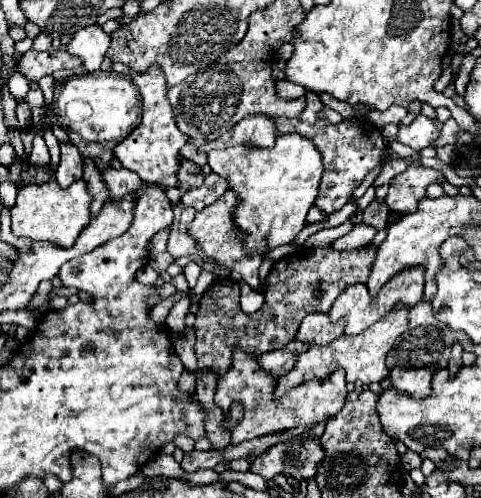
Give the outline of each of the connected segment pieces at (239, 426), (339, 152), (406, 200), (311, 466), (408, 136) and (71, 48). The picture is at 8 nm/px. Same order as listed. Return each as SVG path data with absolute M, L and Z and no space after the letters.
M240 349L234 351L232 369L228 369L226 377L222 377L222 381L218 381L218 391L214 397L216 405L224 413L230 413L230 407L234 403L240 403L244 409L242 419L236 425L232 425L232 429L230 429L234 445L254 439L254 437L282 433L282 431L294 429L294 427L308 427L308 425L324 423L326 419L334 417L342 409L344 399L348 395L346 379L344 379L342 371L332 373L326 381L308 381L306 385L298 385L298 387L290 389L290 393L286 393L286 397L278 399L278 403L274 403L274 395L272 395L274 383L276 381L272 379L272 375L258 367L254 355L248 355Z
M306 93L306 107L298 117L274 117L274 125L276 125L276 135L286 135L286 133L298 133L306 139L310 139L316 149L322 155L324 161L324 175L320 181L320 189L318 189L318 197L314 201L314 205L324 211L326 215L340 211L352 197L352 191L364 181L364 177L368 175L368 171L372 171L384 149L386 149L386 141L380 135L380 129L376 129L374 125L370 125L368 121L358 121L358 119L344 119L338 125L328 123L324 117L320 117L320 111L324 109L324 103L314 95L314 93Z
M412 163L404 173L392 177L390 189L386 195L386 205L396 215L414 213L418 207L418 201L426 197L426 187L430 183L442 185L446 181L444 173L432 167L422 167L418 163Z
M318 439L306 443L292 441L278 443L262 455L254 457L250 469L264 479L272 479L278 473L284 473L286 477L296 477L302 481L314 477L318 461L322 461L322 447L318 445Z
M418 115L408 127L400 127L398 131L398 141L412 147L414 151L420 151L424 147L430 147L436 139L438 139L440 131L434 125L432 119L428 119L426 115Z
M94 23L74 33L72 41L68 43L68 53L78 55L86 71L92 73L100 69L108 47L110 47L110 35L98 23Z

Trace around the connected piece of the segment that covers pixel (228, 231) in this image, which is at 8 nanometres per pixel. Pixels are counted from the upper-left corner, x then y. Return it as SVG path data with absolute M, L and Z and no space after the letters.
M226 191L218 201L214 201L210 207L204 207L202 211L196 213L194 221L188 227L188 233L194 237L196 243L200 243L202 251L206 253L208 259L212 259L216 265L228 271L236 271L242 275L242 279L252 287L258 289L258 267L262 263L262 257L242 257L242 249L238 249L238 233L234 233L234 227L230 225L230 209L234 209L234 193Z

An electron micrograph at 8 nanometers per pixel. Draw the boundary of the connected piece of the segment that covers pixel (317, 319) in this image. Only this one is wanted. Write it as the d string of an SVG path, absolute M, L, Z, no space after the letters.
M312 313L302 321L296 333L296 341L302 341L306 345L330 345L340 335L342 335L342 325L330 325L328 315Z

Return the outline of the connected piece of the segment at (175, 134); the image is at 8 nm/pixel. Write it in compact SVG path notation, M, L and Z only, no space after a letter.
M112 65L112 71L130 75L134 85L140 91L140 97L142 97L142 121L124 141L120 141L112 149L114 157L122 163L122 167L138 173L138 177L142 177L142 181L146 181L146 183L158 185L162 189L176 187L178 185L178 177L176 177L178 153L186 145L188 137L174 125L174 115L172 115L172 109L170 109L170 103L168 103L168 97L166 97L166 93L168 93L166 81L164 81L158 65L156 67L152 65L142 75L130 73L130 69L126 69L122 65Z

